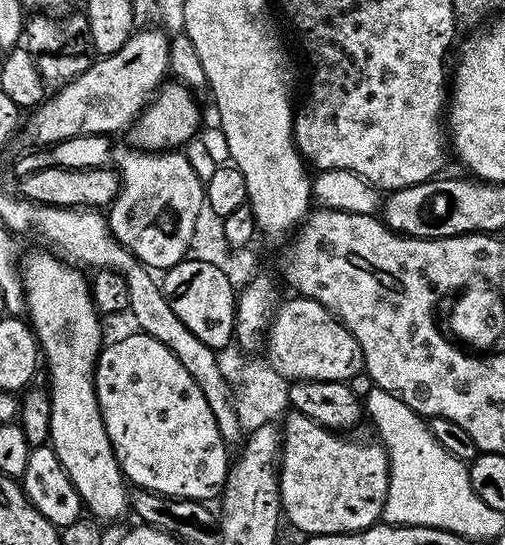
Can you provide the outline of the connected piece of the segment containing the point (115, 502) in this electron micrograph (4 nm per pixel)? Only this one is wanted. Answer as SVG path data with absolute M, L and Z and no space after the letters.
M50 251L25 254L20 265L22 275L22 291L26 299L28 324L38 338L38 347L44 358L44 369L50 372L50 435L48 443L56 451L56 459L68 471L68 479L76 487L85 512L99 522L114 521L128 513L128 485L118 466L116 455L112 451L112 443L108 439L108 431L104 427L104 419L100 415L100 407L94 390L94 366L98 363L98 355L104 348L102 341L102 325L99 314L94 311L82 313L82 301L90 301L87 278L82 278L83 270L71 262Z

